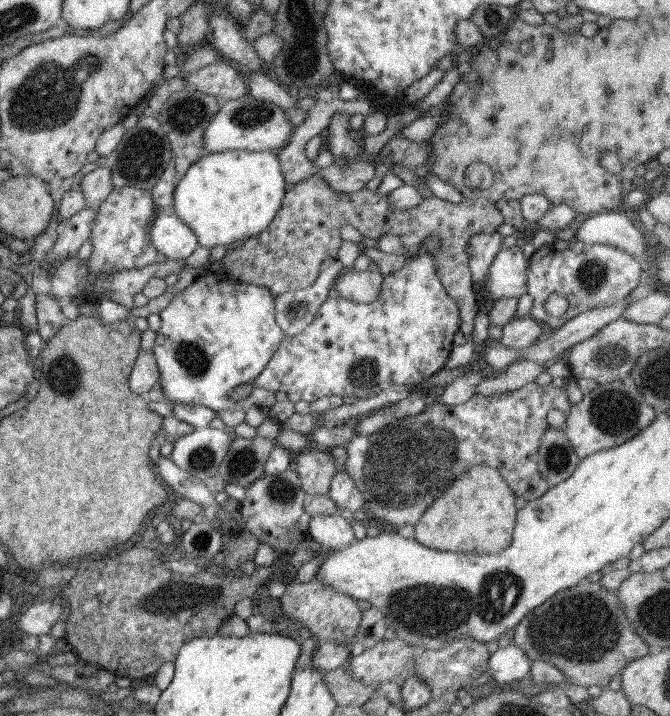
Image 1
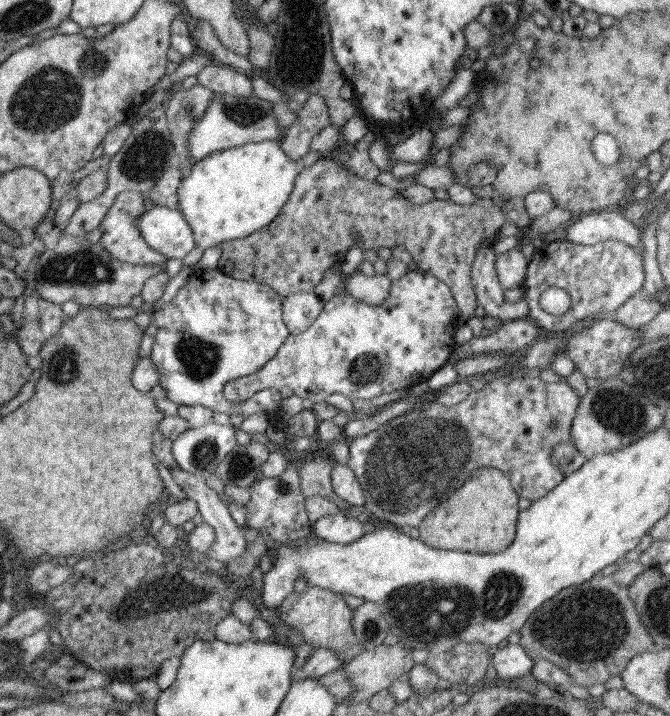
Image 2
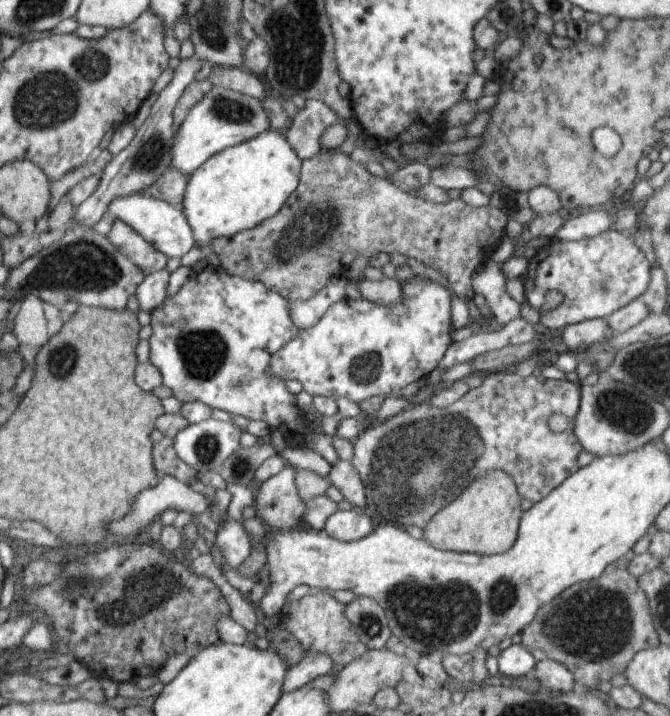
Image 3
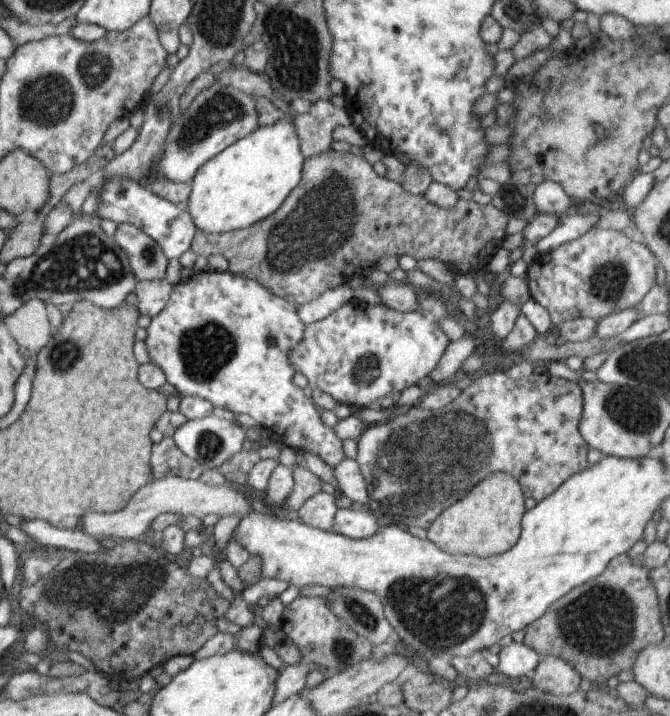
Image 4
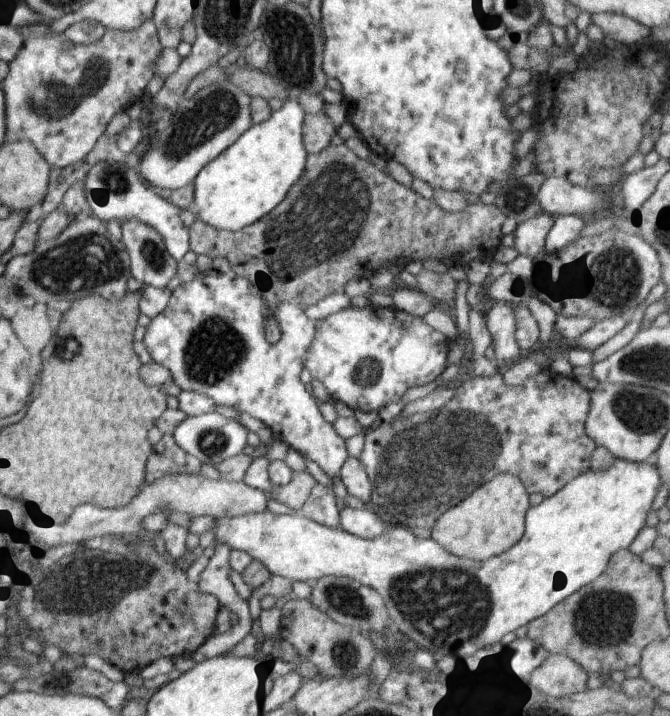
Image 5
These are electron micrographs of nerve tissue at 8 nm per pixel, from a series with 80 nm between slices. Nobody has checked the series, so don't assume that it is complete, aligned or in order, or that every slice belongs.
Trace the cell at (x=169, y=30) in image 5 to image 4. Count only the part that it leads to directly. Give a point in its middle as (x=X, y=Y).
(x=170, y=8)

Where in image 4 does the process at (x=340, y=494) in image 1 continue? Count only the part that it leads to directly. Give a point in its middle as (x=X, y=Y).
(x=349, y=475)

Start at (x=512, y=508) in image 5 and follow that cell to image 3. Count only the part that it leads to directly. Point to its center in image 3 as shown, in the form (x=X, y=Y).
(x=485, y=519)

